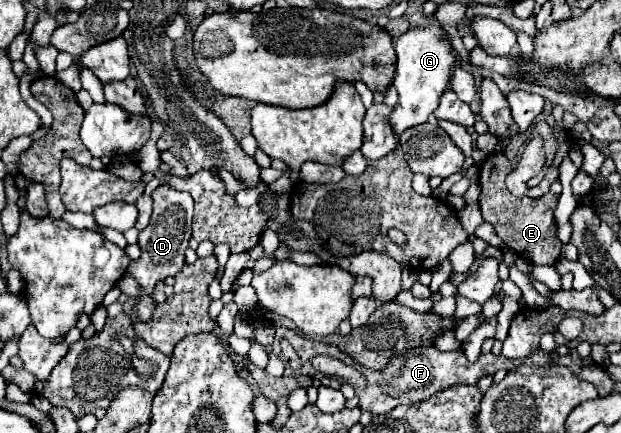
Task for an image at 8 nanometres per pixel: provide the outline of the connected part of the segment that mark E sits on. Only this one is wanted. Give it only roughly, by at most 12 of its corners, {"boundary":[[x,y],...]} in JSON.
{"boundary":[[504,153],[480,171],[482,217],[534,265],[562,253],[558,195],[514,197]]}

